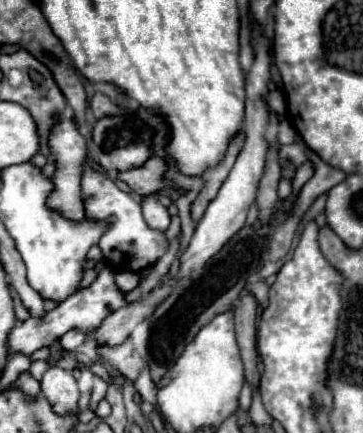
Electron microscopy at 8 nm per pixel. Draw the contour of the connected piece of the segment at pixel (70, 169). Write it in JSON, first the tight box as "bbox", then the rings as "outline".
{"bbox":[47,120,87,220],"outline":[[[59,120],[59,122],[55,122],[55,128],[51,132],[49,146],[51,146],[51,152],[55,154],[55,160],[57,160],[57,172],[53,176],[55,190],[51,192],[47,204],[49,204],[49,208],[59,210],[73,220],[83,220],[85,208],[83,208],[83,198],[81,198],[81,172],[83,172],[83,160],[87,156],[85,138],[79,134],[73,120]]]}

